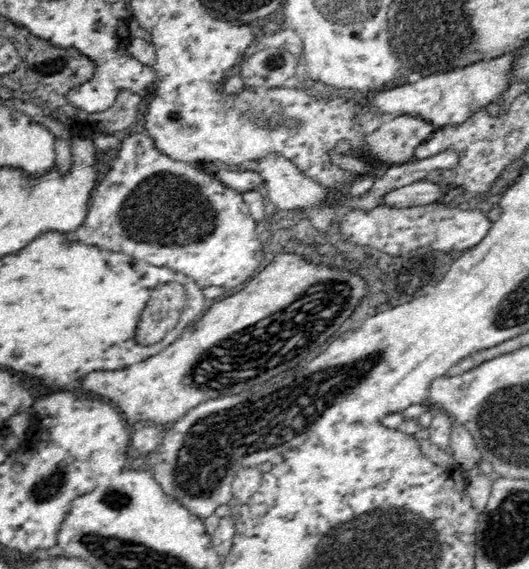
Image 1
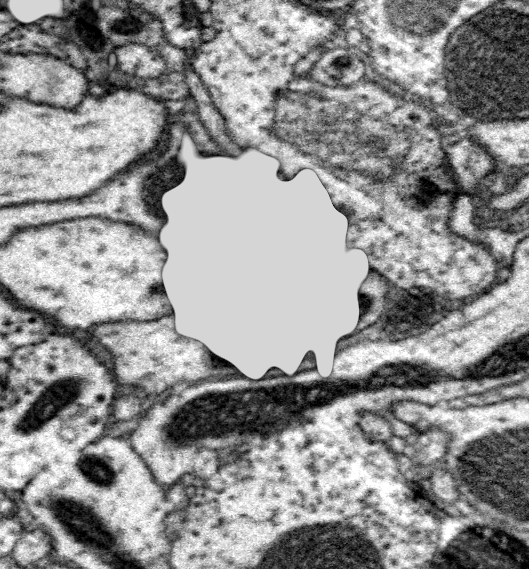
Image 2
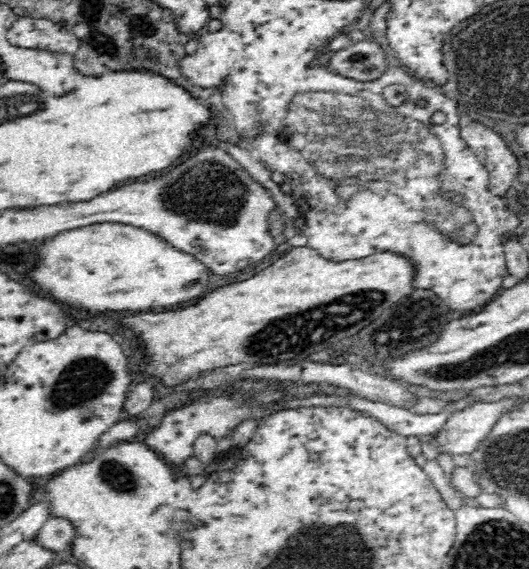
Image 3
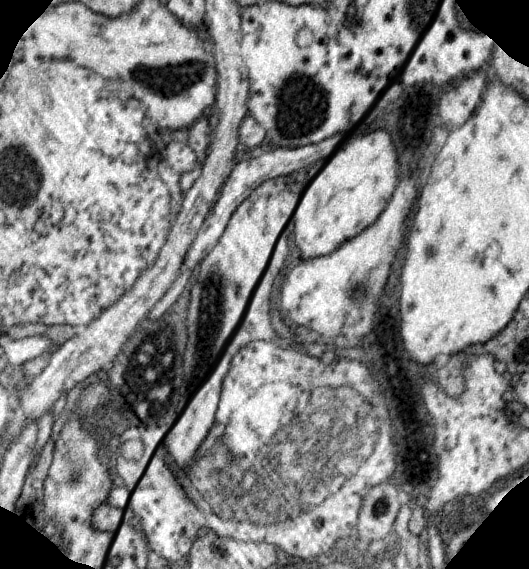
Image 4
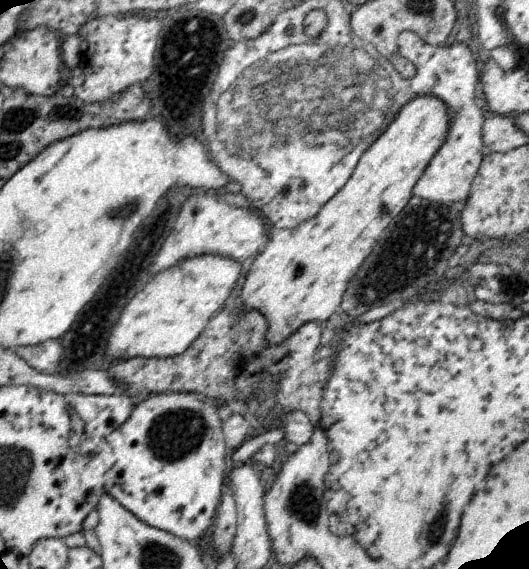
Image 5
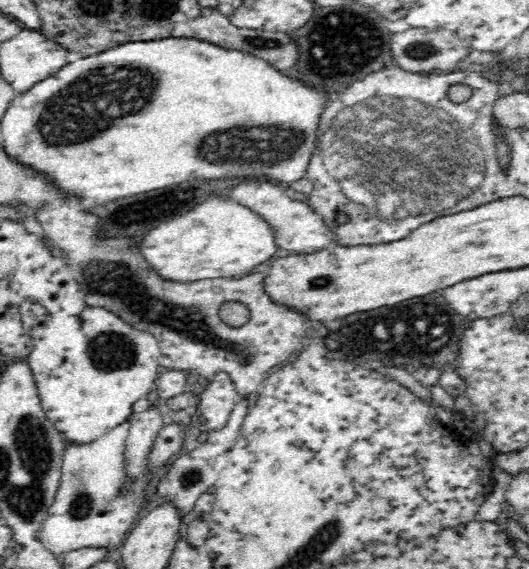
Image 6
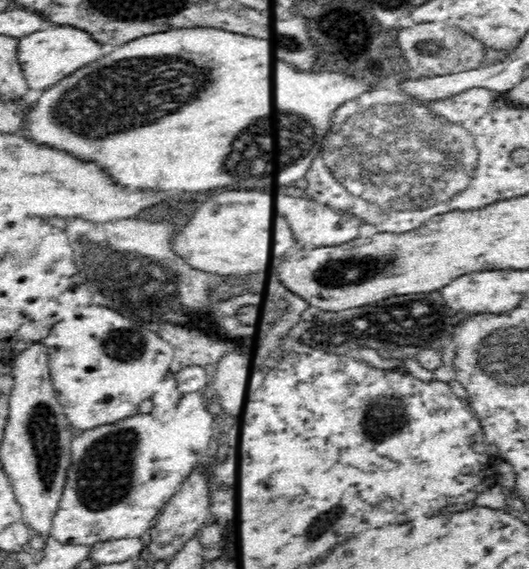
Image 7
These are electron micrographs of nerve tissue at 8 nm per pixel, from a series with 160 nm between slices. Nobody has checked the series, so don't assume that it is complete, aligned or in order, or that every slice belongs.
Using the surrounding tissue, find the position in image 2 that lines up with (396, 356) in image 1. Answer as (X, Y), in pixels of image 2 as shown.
(378, 383)

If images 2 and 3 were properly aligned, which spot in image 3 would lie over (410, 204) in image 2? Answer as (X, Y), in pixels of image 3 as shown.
(410, 204)

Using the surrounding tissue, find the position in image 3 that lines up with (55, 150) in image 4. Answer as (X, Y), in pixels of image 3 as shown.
(275, 539)

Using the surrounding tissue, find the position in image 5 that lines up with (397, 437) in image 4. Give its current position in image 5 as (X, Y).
(193, 89)

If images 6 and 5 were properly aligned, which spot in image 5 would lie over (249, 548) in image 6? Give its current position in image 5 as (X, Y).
(398, 512)

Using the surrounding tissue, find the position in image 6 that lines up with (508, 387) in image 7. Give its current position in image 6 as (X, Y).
(512, 387)

